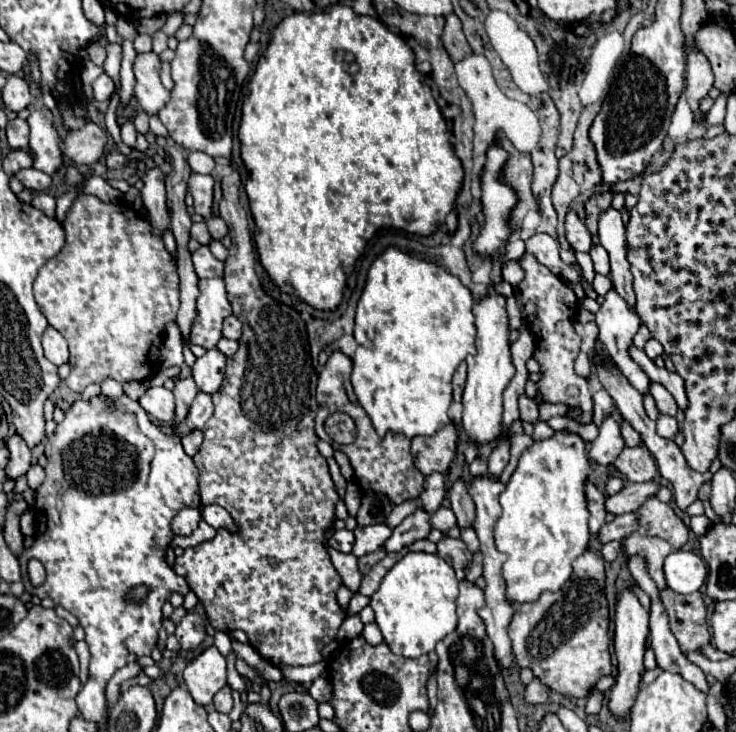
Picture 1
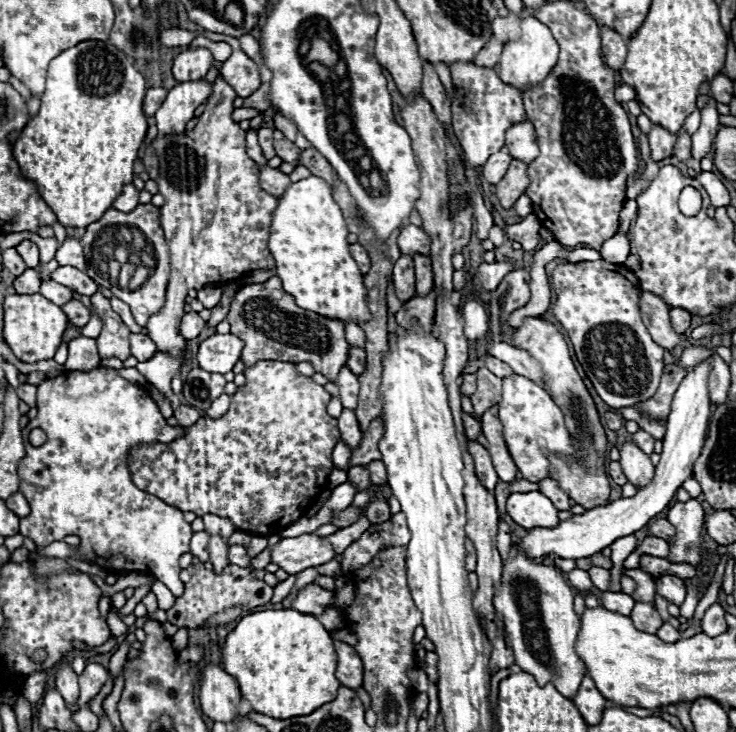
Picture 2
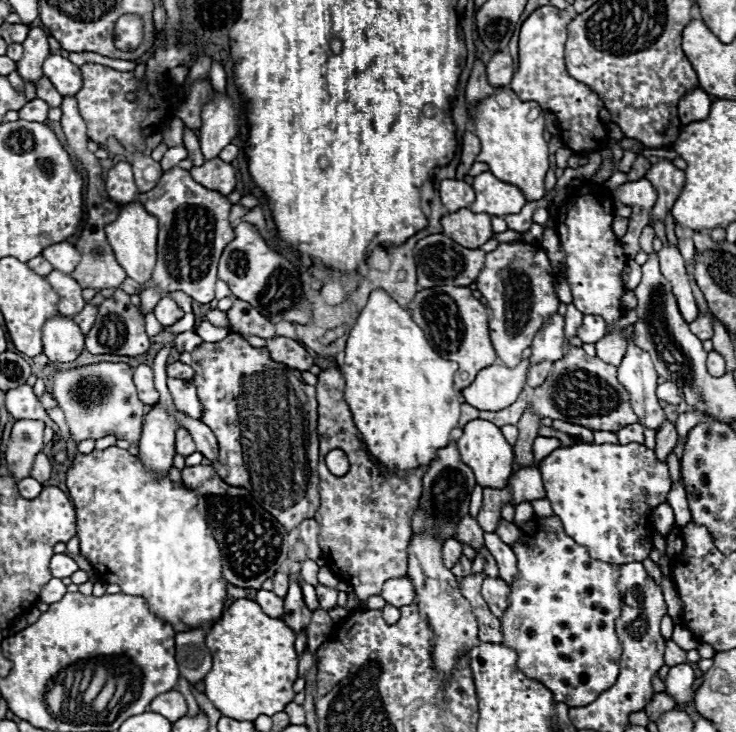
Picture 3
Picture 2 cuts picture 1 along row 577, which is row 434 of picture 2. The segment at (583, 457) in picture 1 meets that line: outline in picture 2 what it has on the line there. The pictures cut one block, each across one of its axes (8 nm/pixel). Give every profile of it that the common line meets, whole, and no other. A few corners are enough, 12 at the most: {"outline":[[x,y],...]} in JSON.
{"outline":[[518,374],[502,380],[504,442],[524,480],[574,458],[560,408]]}

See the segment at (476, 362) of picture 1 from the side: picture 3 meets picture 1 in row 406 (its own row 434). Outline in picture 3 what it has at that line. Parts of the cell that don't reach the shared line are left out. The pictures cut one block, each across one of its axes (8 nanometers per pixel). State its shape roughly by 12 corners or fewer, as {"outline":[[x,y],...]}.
{"outline":[[472,420],[460,458],[484,488],[504,488],[514,452],[500,428]]}

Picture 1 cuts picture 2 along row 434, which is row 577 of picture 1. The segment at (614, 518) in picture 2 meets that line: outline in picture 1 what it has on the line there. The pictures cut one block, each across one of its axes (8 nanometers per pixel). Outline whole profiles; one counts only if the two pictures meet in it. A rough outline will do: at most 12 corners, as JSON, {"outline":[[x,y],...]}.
{"outline":[[678,550],[664,560],[666,584],[678,594],[706,582],[704,560]]}

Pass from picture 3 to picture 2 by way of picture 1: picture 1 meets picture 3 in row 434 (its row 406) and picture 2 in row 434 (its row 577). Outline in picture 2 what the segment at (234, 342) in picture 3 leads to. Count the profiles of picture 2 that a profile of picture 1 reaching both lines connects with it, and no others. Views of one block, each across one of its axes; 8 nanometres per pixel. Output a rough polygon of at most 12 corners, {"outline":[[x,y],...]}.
{"outline":[[260,360],[222,418],[132,450],[182,512],[270,536],[340,440],[332,396]]}

